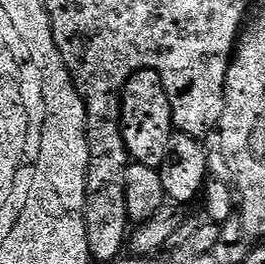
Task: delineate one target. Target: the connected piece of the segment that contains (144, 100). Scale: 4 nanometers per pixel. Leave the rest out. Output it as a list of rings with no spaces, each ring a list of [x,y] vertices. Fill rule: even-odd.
[[[151,69],[133,70],[120,94],[120,141],[122,137],[123,147],[130,152],[129,160],[158,170],[164,163],[164,151],[168,151],[168,139],[175,131],[174,112],[160,75]]]

